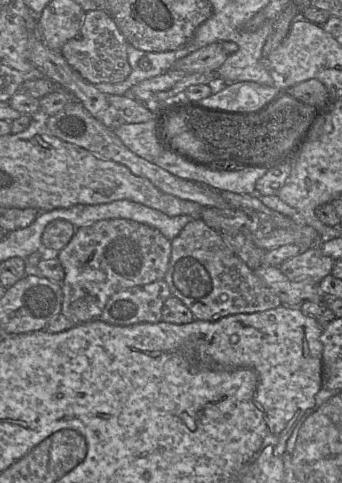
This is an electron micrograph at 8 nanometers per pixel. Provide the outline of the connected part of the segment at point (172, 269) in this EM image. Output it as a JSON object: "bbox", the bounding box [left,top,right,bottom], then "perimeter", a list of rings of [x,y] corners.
{"bbox":[164,217,282,321],"perimeter":[[[200,217],[189,221],[171,241],[169,267],[164,277],[171,295],[188,307],[196,320],[216,321],[234,314],[250,314],[282,305],[280,298]]]}

